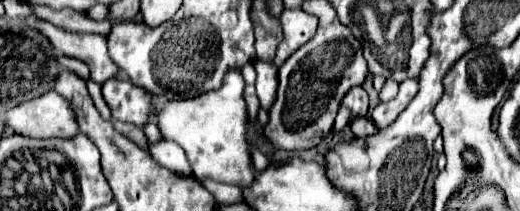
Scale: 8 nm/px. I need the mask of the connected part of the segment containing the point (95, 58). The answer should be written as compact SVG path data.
M33 18L27 20L27 26L41 30L45 36L49 36L49 42L53 44L53 48L57 52L89 64L91 80L103 84L105 80L117 76L119 68L109 58L105 36L101 36L101 34L71 34L71 32L65 32L63 28L53 26L51 22L37 22Z

